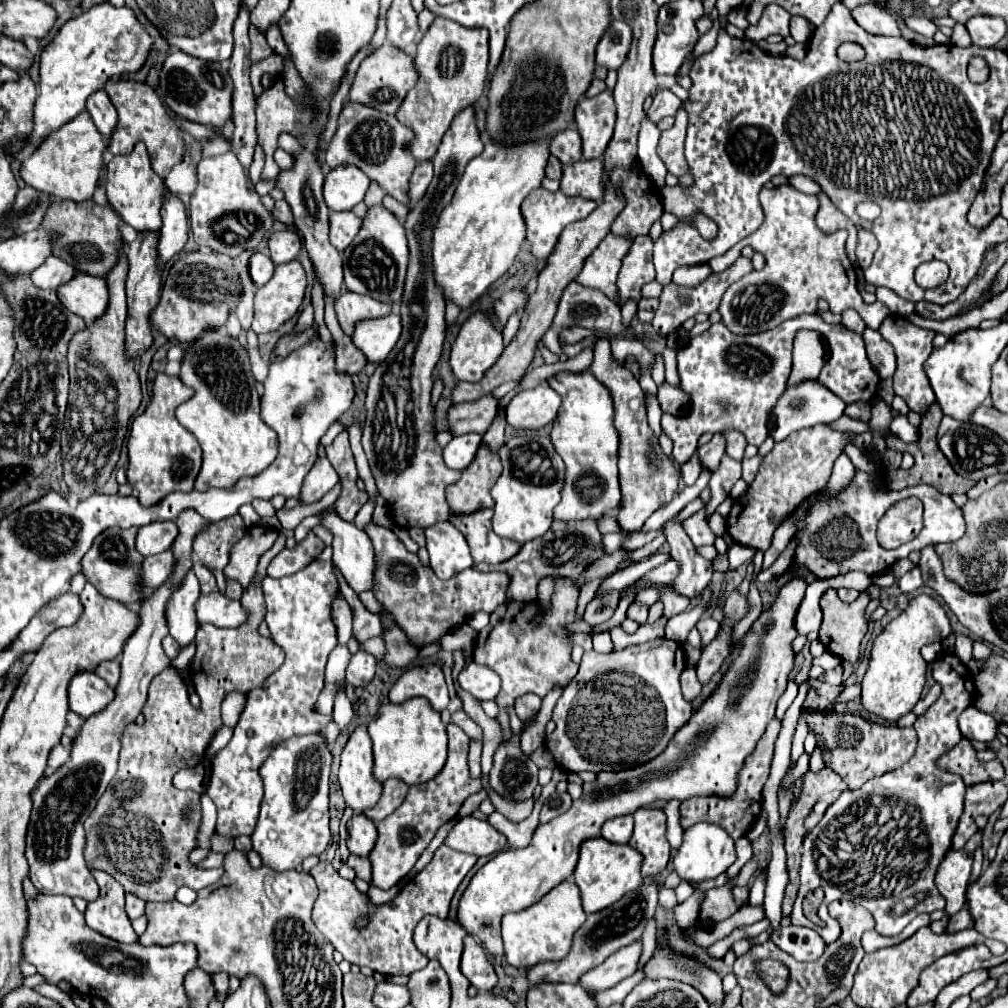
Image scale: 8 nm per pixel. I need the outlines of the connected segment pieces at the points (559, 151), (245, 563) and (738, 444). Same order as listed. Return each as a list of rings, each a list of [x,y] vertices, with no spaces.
[[[564,129],[556,133],[556,137],[550,143],[552,155],[556,155],[562,165],[572,165],[582,159],[582,139],[580,133],[574,129]]]
[[[264,525],[250,527],[244,533],[244,537],[232,547],[230,563],[224,569],[224,575],[228,579],[236,579],[242,587],[248,587],[256,573],[258,559],[274,545],[276,537],[278,537],[276,529]]]
[[[724,429],[722,431],[724,439],[726,439],[726,453],[732,457],[732,459],[742,459],[744,455],[744,449],[746,449],[746,441],[744,441],[744,435],[736,429]]]

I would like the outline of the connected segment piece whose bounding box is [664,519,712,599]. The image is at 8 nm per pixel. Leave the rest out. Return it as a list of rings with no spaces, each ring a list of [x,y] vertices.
[[[674,519],[666,521],[664,535],[670,545],[670,557],[680,567],[676,579],[670,581],[668,585],[672,587],[674,593],[694,599],[696,595],[700,595],[704,591],[704,587],[712,579],[712,561],[704,559],[696,551],[696,547],[692,545],[690,537],[684,533],[684,529],[678,521],[674,521]]]

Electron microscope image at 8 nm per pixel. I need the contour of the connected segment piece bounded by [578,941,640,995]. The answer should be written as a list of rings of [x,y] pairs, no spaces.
[[[640,941],[612,953],[604,963],[600,963],[594,969],[590,969],[588,973],[584,973],[578,981],[578,985],[592,995],[606,991],[606,989],[614,987],[616,983],[620,983],[622,979],[630,977],[638,969],[638,965],[636,965],[638,957],[640,957]]]

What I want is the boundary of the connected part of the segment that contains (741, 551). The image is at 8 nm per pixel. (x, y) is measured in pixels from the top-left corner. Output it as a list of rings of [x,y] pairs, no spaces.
[[[735,543],[727,551],[729,569],[736,570],[747,560],[753,559],[755,553],[756,553],[755,549],[752,549],[750,547],[744,547],[743,545]]]

